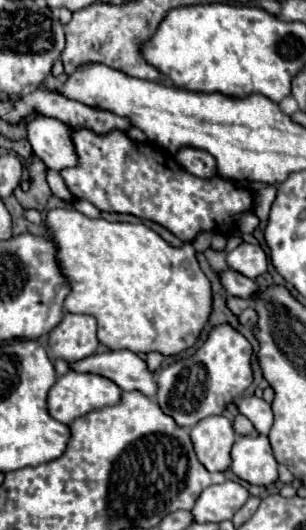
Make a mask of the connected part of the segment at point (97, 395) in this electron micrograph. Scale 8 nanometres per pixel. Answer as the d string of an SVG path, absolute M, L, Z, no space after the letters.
M68 371L64 377L60 377L56 381L56 385L50 389L48 395L48 409L50 415L66 425L70 425L72 421L76 421L78 417L84 417L90 411L98 411L110 405L118 405L122 397L122 389L112 383L110 379L102 377L102 375L94 375L94 373L78 373L78 371Z

